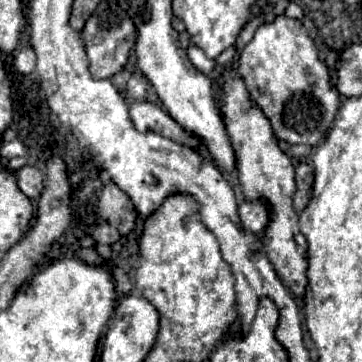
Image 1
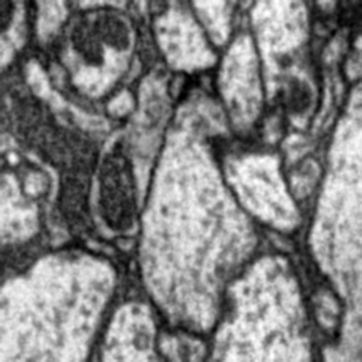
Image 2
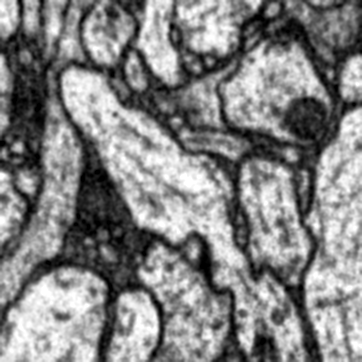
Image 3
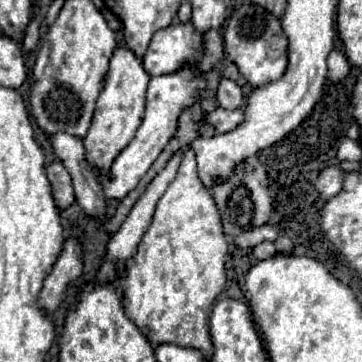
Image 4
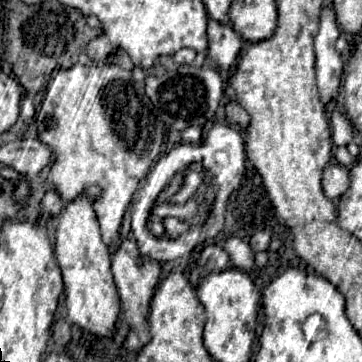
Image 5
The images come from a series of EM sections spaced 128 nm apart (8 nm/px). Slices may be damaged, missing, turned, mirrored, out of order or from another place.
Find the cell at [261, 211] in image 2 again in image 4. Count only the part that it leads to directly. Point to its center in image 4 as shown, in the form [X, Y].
[167, 95]

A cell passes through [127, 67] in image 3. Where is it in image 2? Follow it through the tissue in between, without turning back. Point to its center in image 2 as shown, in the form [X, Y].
[122, 102]

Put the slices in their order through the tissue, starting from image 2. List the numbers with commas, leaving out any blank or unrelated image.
2, 4, 1, 3, 5

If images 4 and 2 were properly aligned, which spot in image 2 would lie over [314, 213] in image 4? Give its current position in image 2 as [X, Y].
[47, 213]

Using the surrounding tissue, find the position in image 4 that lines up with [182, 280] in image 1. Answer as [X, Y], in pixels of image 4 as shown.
[179, 280]

